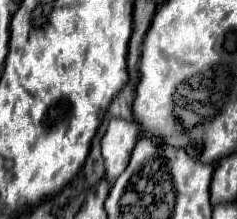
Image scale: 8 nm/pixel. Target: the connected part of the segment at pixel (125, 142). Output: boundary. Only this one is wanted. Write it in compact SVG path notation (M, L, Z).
M110 120L108 130L102 138L102 156L106 168L106 180L112 184L122 170L126 170L126 162L130 160L132 148L140 136L140 126L136 122L126 120Z

